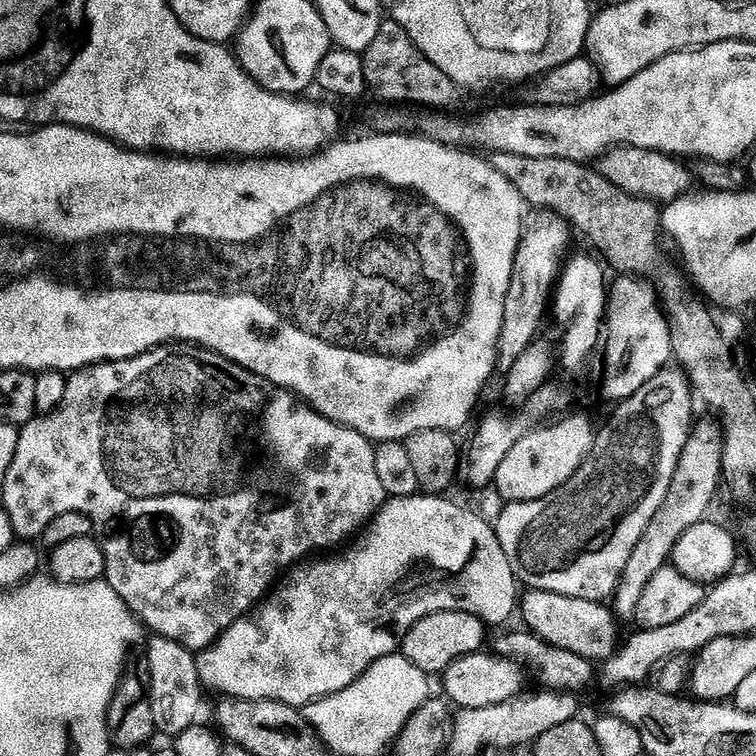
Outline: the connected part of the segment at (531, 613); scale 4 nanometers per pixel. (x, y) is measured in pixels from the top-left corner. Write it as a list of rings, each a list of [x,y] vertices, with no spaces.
[[[536,589],[520,602],[520,616],[524,618],[525,626],[537,638],[554,647],[560,648],[565,654],[578,655],[583,660],[595,661],[600,648],[596,644],[608,644],[616,636],[616,620],[612,617],[613,609],[607,603],[599,600],[583,600],[570,598],[548,591]]]

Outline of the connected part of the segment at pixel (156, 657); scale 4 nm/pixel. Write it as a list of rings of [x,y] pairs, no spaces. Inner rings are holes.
[[[156,636],[149,639],[146,644],[148,648],[148,696],[146,702],[154,710],[154,722],[157,733],[161,737],[169,736],[175,738],[181,736],[186,730],[190,730],[201,719],[200,707],[204,704],[206,689],[204,683],[200,681],[198,666],[196,665],[198,656],[191,648],[182,646],[178,642],[168,640],[164,636]]]

